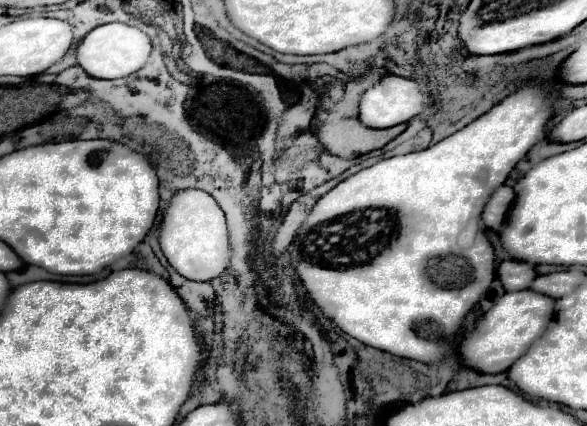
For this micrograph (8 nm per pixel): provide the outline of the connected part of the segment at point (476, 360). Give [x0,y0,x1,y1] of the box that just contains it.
[460,290,554,372]

